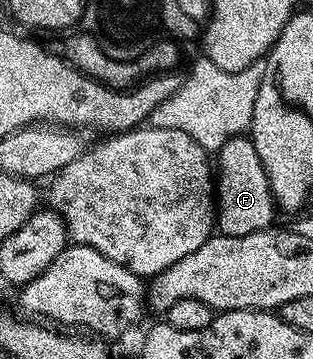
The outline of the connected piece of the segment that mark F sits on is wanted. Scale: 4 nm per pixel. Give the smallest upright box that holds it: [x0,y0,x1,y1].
[216,136,278,237]

